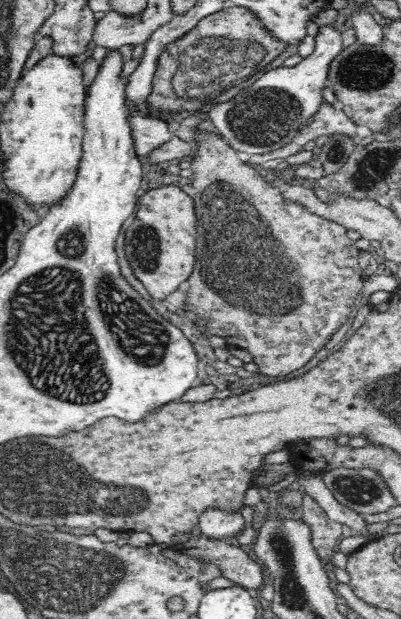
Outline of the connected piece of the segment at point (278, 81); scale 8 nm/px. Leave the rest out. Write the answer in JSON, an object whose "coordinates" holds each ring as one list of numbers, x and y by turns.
{"coordinates":[[319,25,318,34,314,37,315,47,311,55,301,60,294,67,278,67,264,73,254,85,242,89,232,101,216,105,210,112,210,119,220,131,223,139,228,139,232,151,244,151,250,155,262,155,274,149,284,147,298,135,303,127,308,125,308,119,318,111,322,101,322,87,328,85,329,69,332,61,342,49,341,32,334,26]]}

